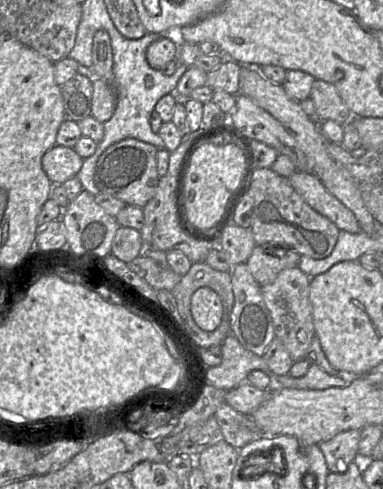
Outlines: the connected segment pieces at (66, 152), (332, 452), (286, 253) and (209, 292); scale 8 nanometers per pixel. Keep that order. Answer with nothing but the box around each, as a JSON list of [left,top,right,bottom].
[[42,145,84,184],[318,429,362,473],[246,246,300,287],[190,287,223,332]]

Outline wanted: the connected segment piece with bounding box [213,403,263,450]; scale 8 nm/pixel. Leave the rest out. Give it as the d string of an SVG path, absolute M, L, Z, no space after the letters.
M228 404L220 405L213 416L223 433L224 441L236 449L263 437L251 415L237 412Z

